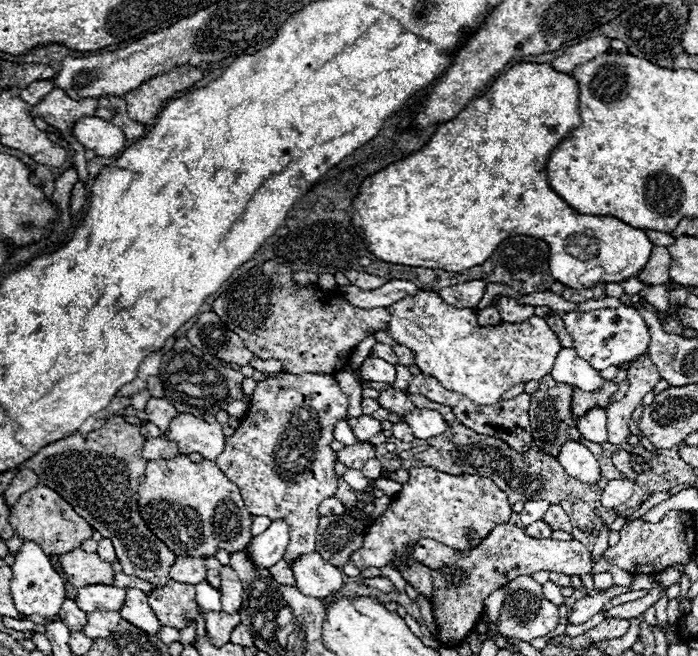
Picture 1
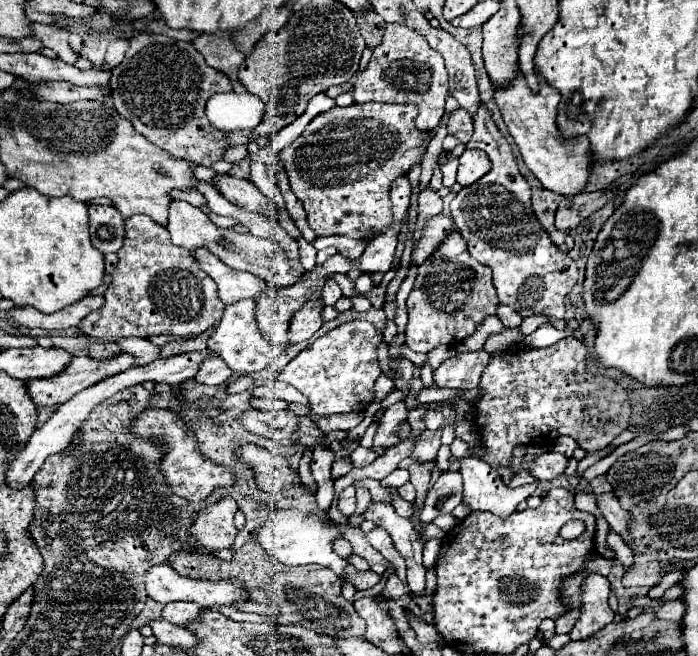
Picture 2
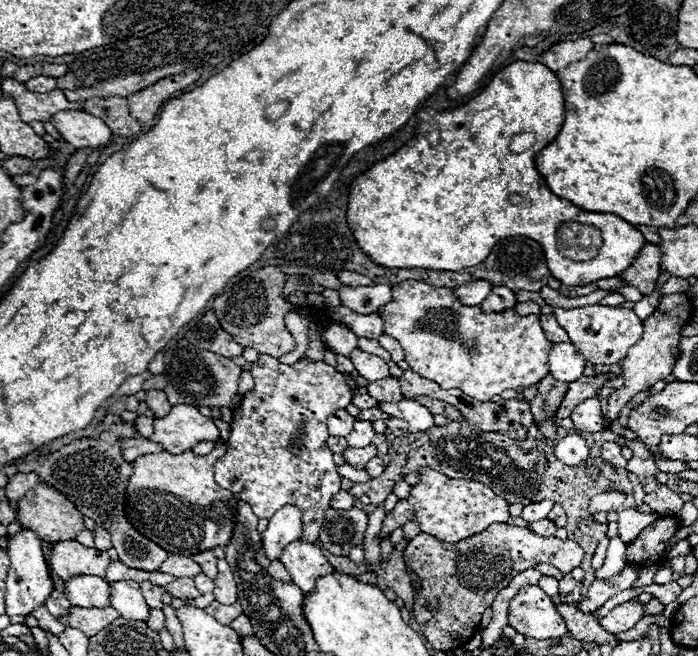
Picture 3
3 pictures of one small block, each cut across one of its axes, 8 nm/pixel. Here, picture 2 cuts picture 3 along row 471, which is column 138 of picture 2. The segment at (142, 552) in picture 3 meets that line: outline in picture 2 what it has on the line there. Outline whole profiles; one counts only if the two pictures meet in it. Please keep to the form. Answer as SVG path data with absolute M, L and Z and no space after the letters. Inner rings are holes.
M152 14L134 22L136 36L130 38L130 48L124 60L112 70L110 88L112 88L114 108L120 116L132 122L136 132L144 134L152 144L166 150L172 158L182 158L188 162L198 162L202 166L212 166L216 160L222 158L222 152L228 144L224 140L226 134L208 124L208 118L204 116L204 104L208 96L216 92L230 92L232 90L230 78L224 72L210 68L202 58L202 54L190 42L182 42L164 34L150 32L148 30L150 20L152 20Z

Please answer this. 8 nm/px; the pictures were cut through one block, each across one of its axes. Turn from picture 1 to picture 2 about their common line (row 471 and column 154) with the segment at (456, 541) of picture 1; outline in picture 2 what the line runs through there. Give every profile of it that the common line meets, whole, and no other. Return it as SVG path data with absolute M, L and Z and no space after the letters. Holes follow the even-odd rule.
M152 408L152 410L146 410L140 414L140 418L132 424L132 432L138 432L138 436L144 436L144 438L156 438L156 440L164 442L166 456L164 456L160 468L166 472L166 480L172 486L172 490L178 492L178 496L182 496L190 502L200 502L212 490L232 484L232 474L224 466L216 466L214 462L204 460L200 456L200 452L196 448L196 440L188 434L188 428L184 426L180 416L166 412L166 410Z

